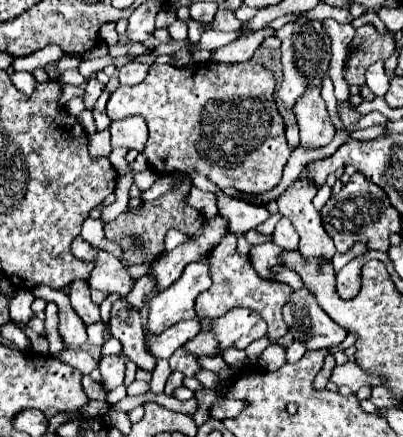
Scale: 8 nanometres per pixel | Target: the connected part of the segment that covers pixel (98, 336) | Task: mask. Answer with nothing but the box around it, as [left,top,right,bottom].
[88,320,112,346]

